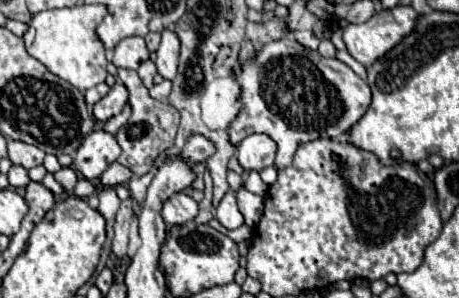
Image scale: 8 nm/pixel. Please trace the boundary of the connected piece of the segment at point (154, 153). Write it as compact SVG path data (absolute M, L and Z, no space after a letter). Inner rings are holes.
M119 68L117 78L127 86L129 98L131 98L131 110L133 110L133 112L131 112L131 118L129 118L129 124L127 124L127 126L133 126L133 124L145 126L143 136L141 136L141 138L135 138L135 140L127 134L127 128L125 128L125 126L117 132L117 142L119 142L121 150L123 150L121 156L117 158L117 162L123 164L123 166L127 166L135 176L143 176L143 174L147 174L147 172L153 168L155 158L157 158L163 150L167 150L167 148L173 146L173 142L175 142L175 130L177 130L177 126L179 126L179 114L177 114L177 110L175 110L173 106L167 106L167 104L163 104L163 102L159 102L159 100L153 100L135 70Z

